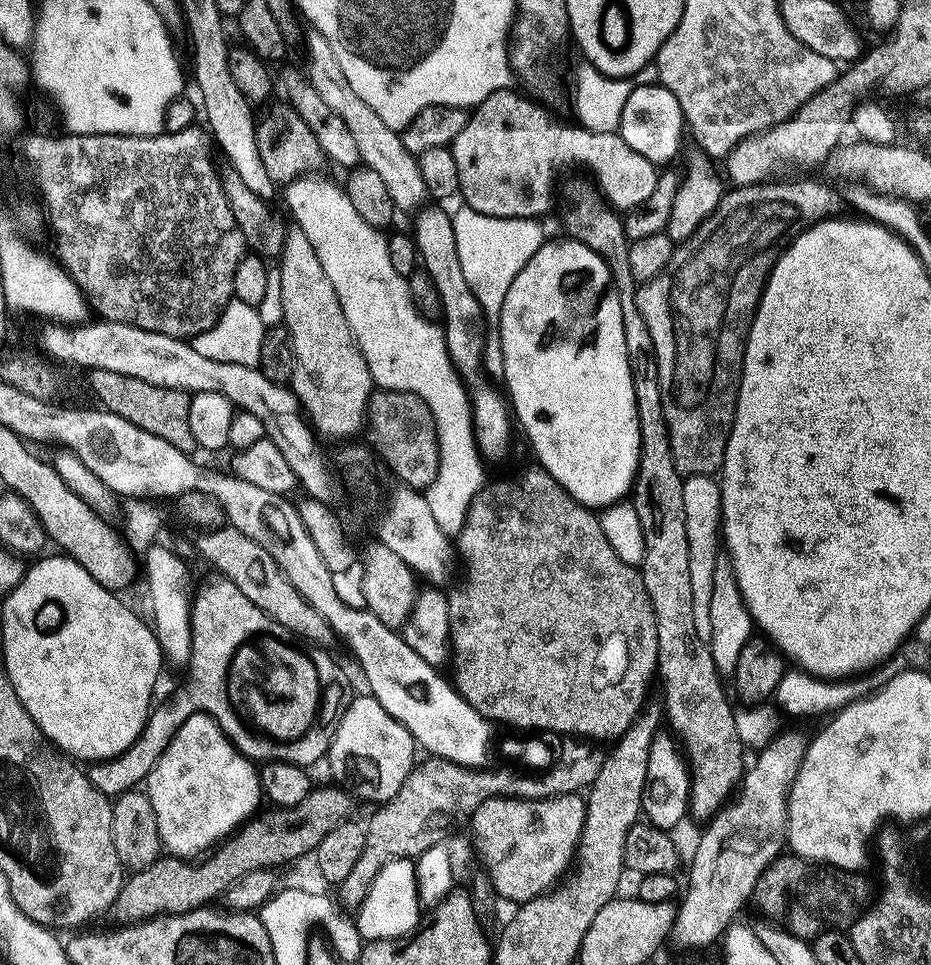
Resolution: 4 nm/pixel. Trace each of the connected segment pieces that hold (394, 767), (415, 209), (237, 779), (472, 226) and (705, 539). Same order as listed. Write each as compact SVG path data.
M363 695L343 709L326 764L332 767L332 776L336 779L333 781L351 792L357 801L369 800L372 806L383 806L406 786L406 778L410 778L418 763L418 745L410 730L390 718L375 696Z
M312 34L308 40L308 56L312 59L308 64L308 70L306 69L308 80L311 81L314 90L322 96L323 101L334 110L334 114L339 116L347 129L354 134L361 161L386 182L397 213L419 213L429 203L430 197L426 190L426 182L422 182L419 159L408 152L401 133L386 126L386 122L382 122L378 114L354 94L338 66L338 58L334 58L334 50L330 50L330 42L326 42L324 37Z
M193 715L184 723L182 730L178 730L166 754L162 754L158 766L154 766L146 781L146 791L158 818L161 845L167 851L169 848L175 859L189 862L199 861L205 854L211 853L261 811L260 803L265 803L266 797L260 784L260 774L261 769L232 745L228 735L211 716Z
M467 206L460 208L453 215L453 224L462 272L467 285L483 306L485 319L491 327L496 328L500 324L506 294L510 292L514 280L546 243L544 230L537 220L490 218Z
M689 476L684 484L683 501L686 504L686 531L689 534L695 625L702 641L711 645L714 625L710 622L710 605L714 598L714 569L722 554L722 525L724 523L722 484L719 479L710 476Z

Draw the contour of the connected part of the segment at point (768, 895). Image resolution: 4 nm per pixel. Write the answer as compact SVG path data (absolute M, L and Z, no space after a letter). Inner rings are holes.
M785 854L775 860L762 874L756 887L754 904L760 907L765 921L777 928L785 928L799 940L815 942L827 932L848 932L868 911L874 888L864 881L863 875L803 860L795 854Z

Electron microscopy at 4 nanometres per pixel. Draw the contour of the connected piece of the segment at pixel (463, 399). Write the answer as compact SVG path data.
M309 174L293 181L285 191L286 202L296 218L295 223L308 236L318 260L324 267L324 272L328 274L330 282L338 292L342 310L345 311L357 346L365 356L375 387L386 392L418 395L430 408L439 438L439 472L424 495L431 513L434 514L434 520L442 527L442 532L450 538L459 537L474 498L488 482L484 470L486 464L476 441L469 389L453 366L453 360L448 353L445 329L420 315L412 300L408 280L402 274L398 274L398 270L391 265L389 239L379 229L361 218L356 208L352 206L348 193L340 184L338 186L318 175L320 174Z

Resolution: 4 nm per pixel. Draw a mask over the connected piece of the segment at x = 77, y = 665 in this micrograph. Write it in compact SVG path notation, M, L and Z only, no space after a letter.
M57 554L58 556L52 556L49 560L47 558L41 559L39 562L41 564L36 564L27 569L24 573L24 581L19 584L19 586L11 592L10 595L3 601L4 604L4 656L2 656L2 662L6 666L6 670L8 671L8 677L10 678L10 682L14 686L14 690L18 694L18 698L22 702L22 706L26 706L26 710L30 714L30 718L34 718L34 722L40 727L44 732L44 737L47 740L52 741L53 744L56 745L57 748L60 749L61 752L64 753L65 756L71 758L76 762L85 762L84 760L88 760L87 762L107 762L110 760L116 760L122 753L126 750L130 750L130 746L134 746L134 742L138 742L138 738L144 732L144 727L148 724L148 717L150 713L153 711L154 703L152 704L152 695L156 692L156 683L160 680L160 671L163 670L164 664L166 665L166 655L164 649L160 646L160 640L157 639L155 631L150 627L149 621L147 619L139 620L138 617L135 616L134 613L131 612L130 609L127 608L126 605L123 604L121 597L114 592L108 592L102 586L98 584L86 572L85 569L82 568L81 565L78 564L74 559L69 558L64 554Z

